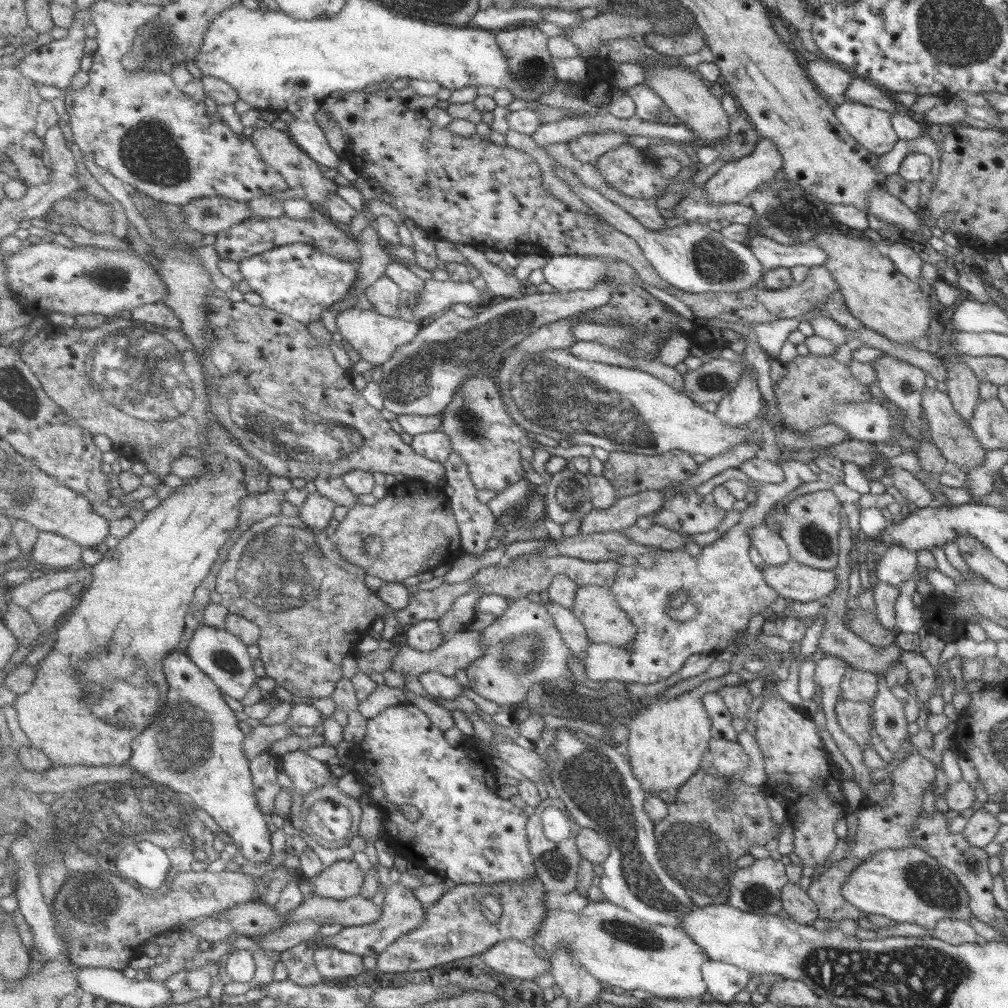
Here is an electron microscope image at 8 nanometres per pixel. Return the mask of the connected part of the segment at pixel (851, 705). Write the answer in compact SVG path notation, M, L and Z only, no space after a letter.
M840 698L835 711L844 733L864 750L866 743L872 741L870 736L873 728L873 718L870 715L873 711L872 705Z

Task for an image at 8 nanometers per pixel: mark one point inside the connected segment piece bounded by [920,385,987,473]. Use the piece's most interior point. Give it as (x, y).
(952, 435)

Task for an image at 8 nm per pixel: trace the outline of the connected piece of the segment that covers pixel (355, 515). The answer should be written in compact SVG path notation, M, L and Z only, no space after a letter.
M416 478L397 483L388 496L374 506L359 502L340 522L335 540L346 559L362 566L368 574L390 583L403 583L410 576L432 572L441 564L453 563L466 553L461 526L453 509L453 499L446 495L444 486Z

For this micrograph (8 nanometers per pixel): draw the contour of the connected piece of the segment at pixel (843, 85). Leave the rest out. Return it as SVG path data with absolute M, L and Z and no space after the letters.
M824 58L810 61L806 74L820 94L837 104L842 102L842 96L854 77L848 70Z

